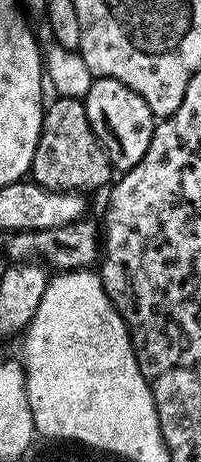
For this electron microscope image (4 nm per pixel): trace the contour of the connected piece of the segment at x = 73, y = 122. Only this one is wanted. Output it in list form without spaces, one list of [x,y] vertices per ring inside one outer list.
[[[65,95],[53,100],[44,109],[42,133],[38,137],[38,149],[34,153],[30,172],[31,182],[45,187],[47,191],[69,193],[96,191],[104,186],[107,188],[113,182],[114,168],[106,149],[90,125],[90,117],[86,117],[84,100]]]

